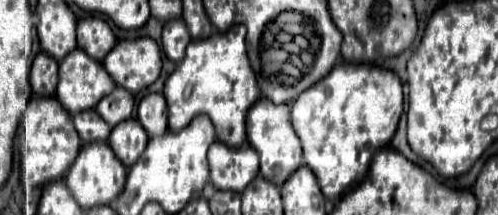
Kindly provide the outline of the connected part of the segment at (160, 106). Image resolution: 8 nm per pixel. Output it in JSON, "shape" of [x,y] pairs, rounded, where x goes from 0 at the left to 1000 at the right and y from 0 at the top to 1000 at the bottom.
{"shape":[[[323,428],[295,437],[279,474],[275,540],[279,540],[279,567],[287,577],[291,614],[303,642],[331,623],[335,614],[335,474],[331,474],[331,447]]]}

